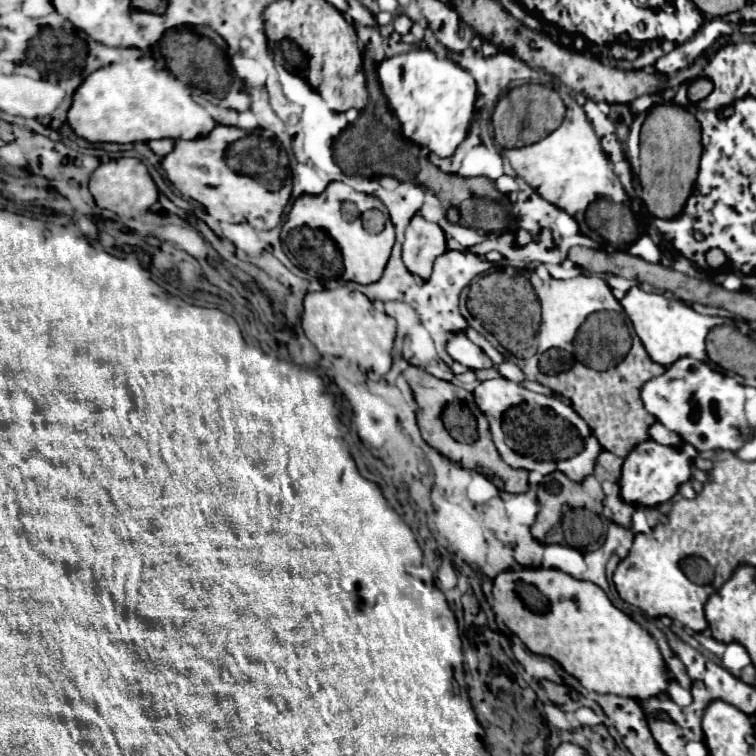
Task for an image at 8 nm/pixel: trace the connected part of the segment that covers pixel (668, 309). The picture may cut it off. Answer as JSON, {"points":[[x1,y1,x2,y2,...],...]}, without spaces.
{"points":[[636,285,626,293,626,297,620,303,628,319,632,321,636,335,640,337,648,355,652,357,652,361,666,367,670,367,680,357,692,357,696,361,708,363,706,345,704,345,706,335,712,327,728,323,728,319,724,317,700,315,692,307,682,303,680,299,666,299,664,295,658,295,658,293,646,293]]}

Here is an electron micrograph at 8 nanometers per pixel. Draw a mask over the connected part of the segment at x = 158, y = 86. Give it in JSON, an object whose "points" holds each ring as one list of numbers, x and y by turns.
{"points":[[132,61,110,63,84,79,74,91,68,109,68,125,90,143,136,143,152,139,196,139,206,137,216,121,194,103,190,87,168,71,144,67]]}

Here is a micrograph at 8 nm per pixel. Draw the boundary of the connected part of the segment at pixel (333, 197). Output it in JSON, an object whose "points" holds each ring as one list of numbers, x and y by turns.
{"points":[[332,181,320,195,302,195,293,202,292,209,288,213,288,219,284,221,281,230,281,239,283,240,294,227,302,227,308,225,312,229,324,229,338,245,340,253,342,253,344,271,342,279,344,281,353,281,362,285,376,283,390,259,390,251,394,245,394,227,390,221,386,221,386,227,382,233,372,235,368,231,364,231,362,221,354,219,354,221,346,221,342,217,342,203,344,201,352,201,356,205,356,209,386,209,376,197,372,195,364,195,354,191,352,187,348,187,342,181]]}

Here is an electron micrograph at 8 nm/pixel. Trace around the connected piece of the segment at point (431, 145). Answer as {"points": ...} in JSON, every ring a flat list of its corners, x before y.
{"points":[[428,49,384,59,378,65,382,93,402,125,402,133,420,147,428,147,438,157,450,157,468,135,468,123,476,109,476,81,468,71,450,61,438,59]]}

